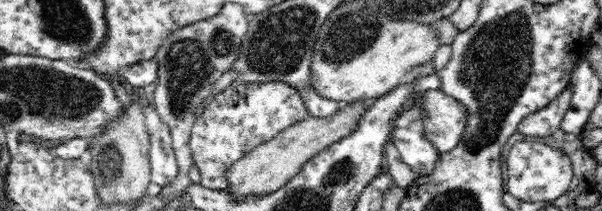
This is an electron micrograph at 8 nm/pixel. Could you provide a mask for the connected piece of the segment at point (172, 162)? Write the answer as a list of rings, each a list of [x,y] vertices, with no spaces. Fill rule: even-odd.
[[[152,102],[143,108],[145,114],[149,142],[151,143],[150,180],[159,188],[168,187],[176,180],[179,174],[179,167],[175,158],[175,151],[172,147],[172,138],[168,126],[160,118]]]

